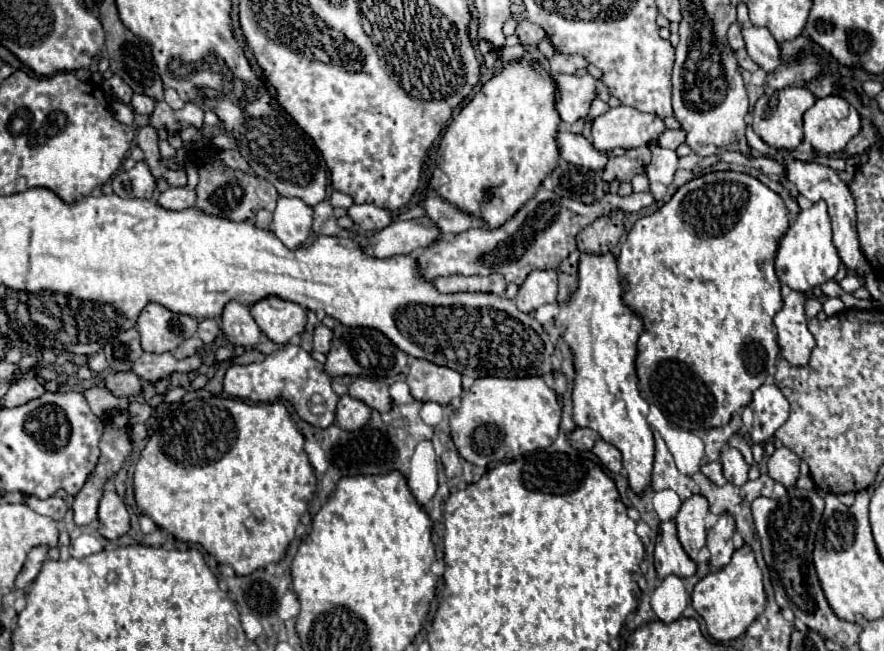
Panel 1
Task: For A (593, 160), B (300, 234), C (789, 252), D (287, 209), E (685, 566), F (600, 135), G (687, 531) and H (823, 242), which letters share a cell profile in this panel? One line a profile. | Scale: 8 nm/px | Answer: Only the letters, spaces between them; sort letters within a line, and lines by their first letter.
A
B D
C H
E
F
G

